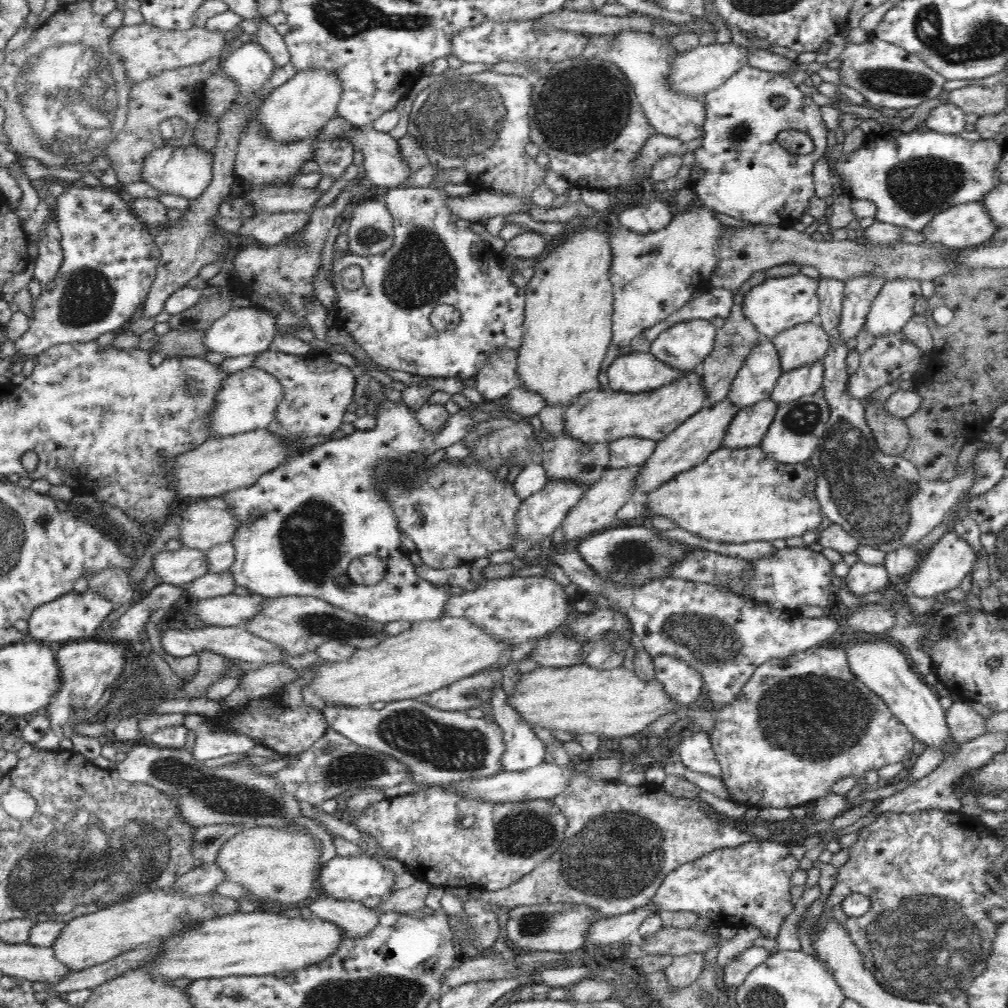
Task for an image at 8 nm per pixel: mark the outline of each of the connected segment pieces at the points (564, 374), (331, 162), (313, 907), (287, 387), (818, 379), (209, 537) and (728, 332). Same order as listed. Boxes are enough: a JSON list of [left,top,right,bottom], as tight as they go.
[[518,228,613,406],[314,139,354,180],[307,894,379,938],[254,350,356,436],[769,362,824,404],[177,497,239,551],[698,270,766,407]]

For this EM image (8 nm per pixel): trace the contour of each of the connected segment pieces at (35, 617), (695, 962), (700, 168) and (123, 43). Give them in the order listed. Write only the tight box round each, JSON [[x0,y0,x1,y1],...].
[[28,590,114,644],[663,953,706,988],[689,65,830,228],[110,21,232,83]]

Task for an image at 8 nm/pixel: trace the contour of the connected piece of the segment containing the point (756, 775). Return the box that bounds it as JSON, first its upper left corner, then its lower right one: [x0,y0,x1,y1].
[710,645,914,808]

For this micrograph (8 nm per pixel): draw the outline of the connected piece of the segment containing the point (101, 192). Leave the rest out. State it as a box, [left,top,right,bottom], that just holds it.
[14,184,161,358]

